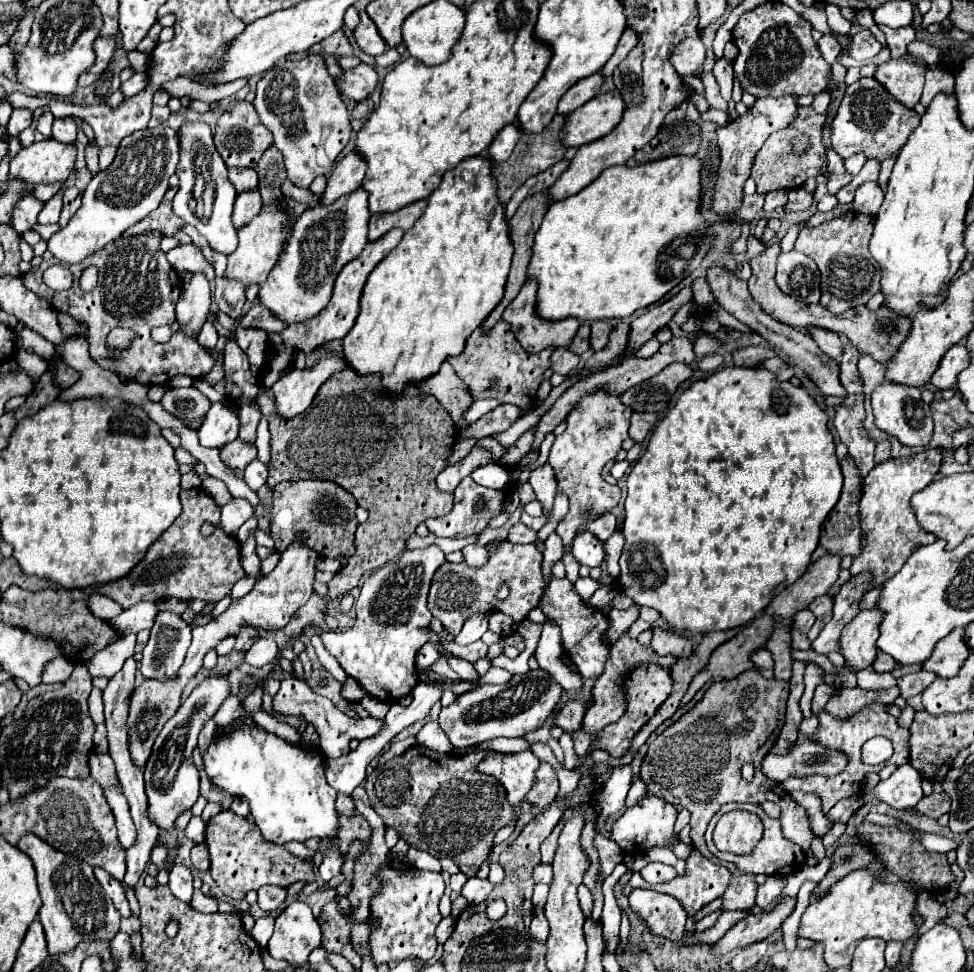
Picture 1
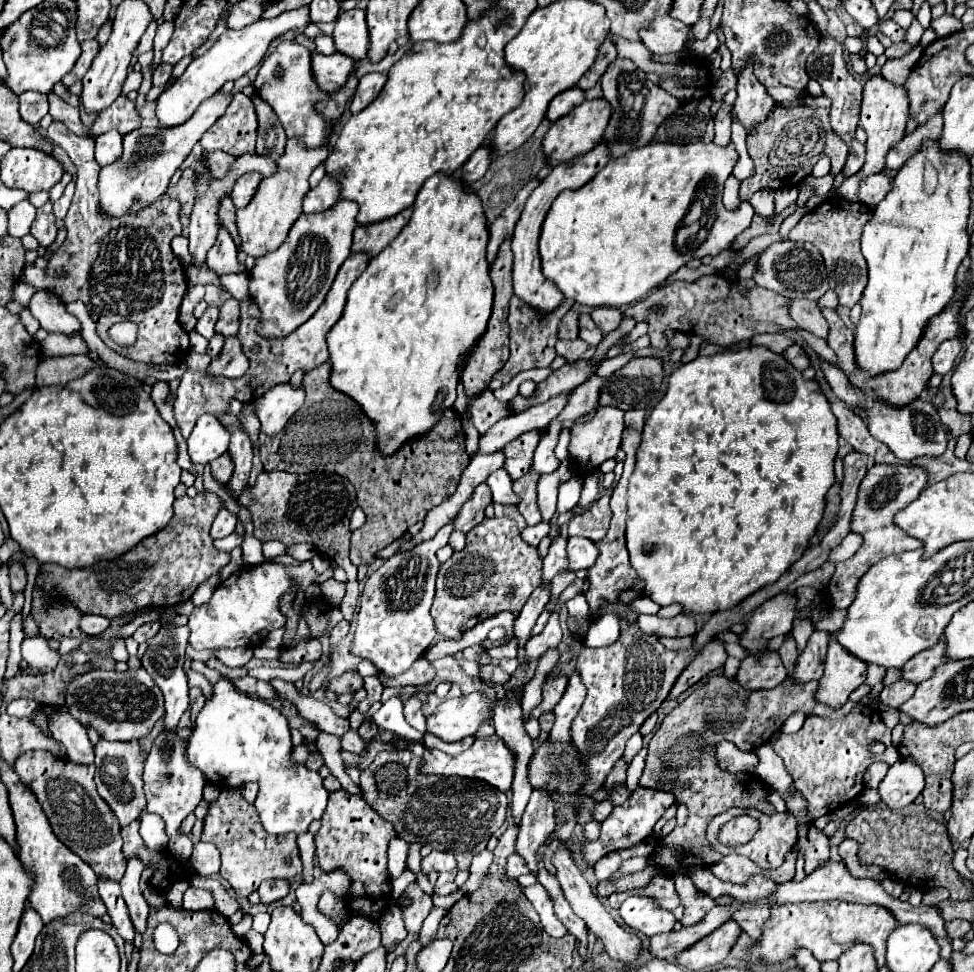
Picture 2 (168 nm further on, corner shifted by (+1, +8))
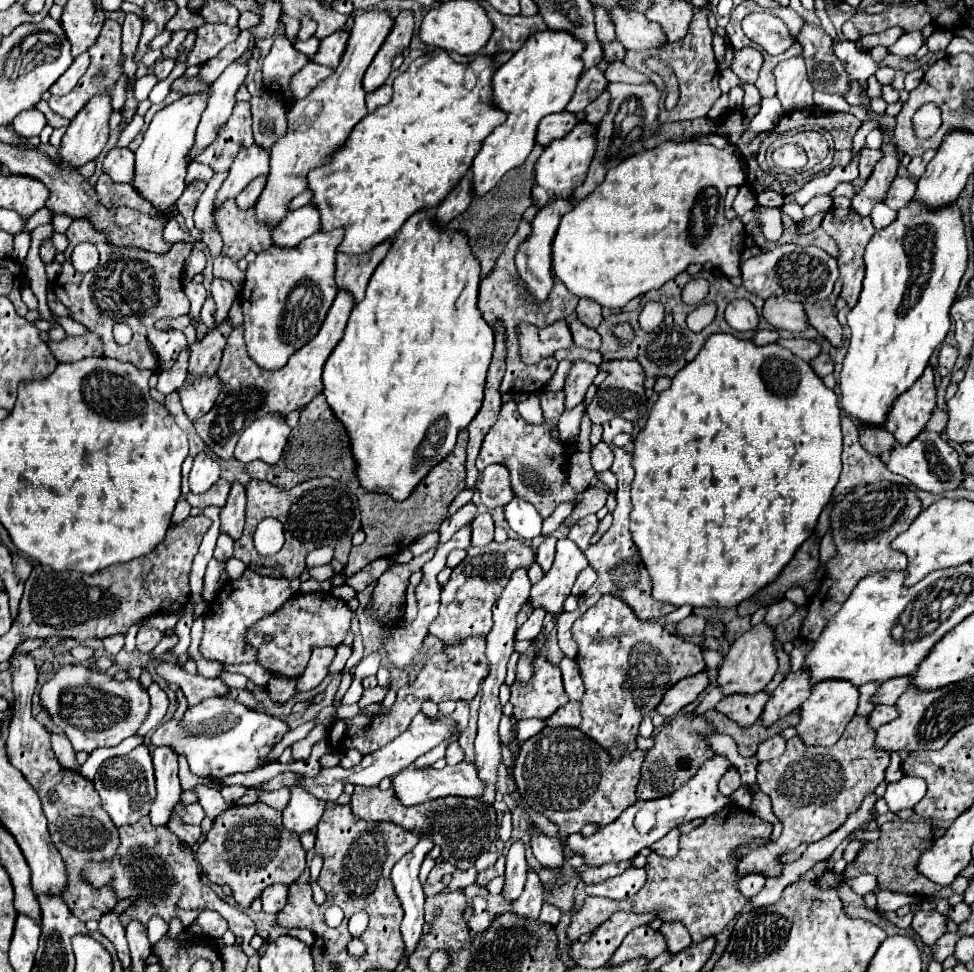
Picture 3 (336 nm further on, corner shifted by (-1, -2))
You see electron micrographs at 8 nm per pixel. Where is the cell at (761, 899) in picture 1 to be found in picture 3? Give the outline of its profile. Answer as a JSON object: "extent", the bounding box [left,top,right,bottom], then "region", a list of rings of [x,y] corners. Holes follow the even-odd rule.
{"extent":[737,714,891,878],"region":[[[855,714],[851,718],[843,736],[837,740],[837,744],[833,744],[829,748],[827,746],[807,746],[807,744],[803,744],[803,740],[799,736],[789,738],[787,750],[779,758],[773,758],[769,762],[761,762],[757,766],[757,784],[759,784],[761,792],[765,792],[771,798],[773,814],[781,820],[783,834],[779,836],[777,842],[747,854],[737,864],[737,870],[741,874],[755,872],[765,878],[777,878],[783,870],[783,864],[778,861],[779,856],[789,850],[795,850],[803,842],[807,842],[807,844],[817,842],[817,840],[829,836],[833,830],[837,830],[845,822],[845,818],[859,808],[863,798],[869,792],[873,792],[879,782],[885,780],[885,772],[889,768],[889,762],[891,762],[891,754],[887,750],[881,750],[875,746],[875,732],[873,732],[873,728],[869,728],[867,716],[859,716],[859,714]]]}

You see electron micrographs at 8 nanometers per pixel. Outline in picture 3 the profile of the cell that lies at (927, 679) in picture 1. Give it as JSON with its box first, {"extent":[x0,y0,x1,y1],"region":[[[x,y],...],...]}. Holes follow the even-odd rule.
{"extent":[867,704,899,730],"region":[[[879,704],[869,716],[867,716],[867,720],[869,720],[869,726],[873,728],[873,730],[877,730],[881,724],[887,724],[887,722],[891,722],[891,720],[895,720],[899,716],[899,710],[897,710],[897,706],[887,706],[887,704]]]}

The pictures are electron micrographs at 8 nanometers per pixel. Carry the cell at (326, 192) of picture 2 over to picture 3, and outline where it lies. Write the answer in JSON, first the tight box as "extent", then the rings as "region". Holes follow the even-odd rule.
{"extent":[273,204,321,246],"region":[[[315,204],[297,208],[281,220],[277,232],[273,232],[273,244],[277,246],[297,246],[303,238],[321,230],[321,214]]]}

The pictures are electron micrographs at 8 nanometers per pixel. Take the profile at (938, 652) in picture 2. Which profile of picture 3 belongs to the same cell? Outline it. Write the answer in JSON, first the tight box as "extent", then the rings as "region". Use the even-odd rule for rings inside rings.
{"extent":[873,676,913,704],"region":[[[899,676],[899,678],[883,682],[877,694],[873,696],[873,702],[875,704],[895,704],[897,698],[911,686],[911,682],[913,682],[913,676]]]}

